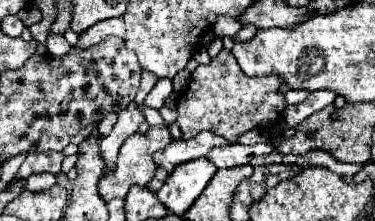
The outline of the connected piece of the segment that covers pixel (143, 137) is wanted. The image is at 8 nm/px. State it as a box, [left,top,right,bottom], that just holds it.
[100,126,172,202]

